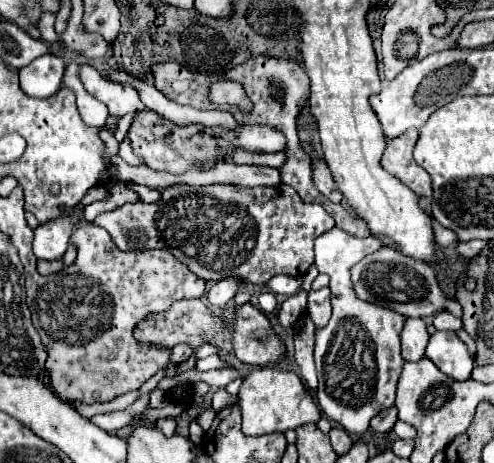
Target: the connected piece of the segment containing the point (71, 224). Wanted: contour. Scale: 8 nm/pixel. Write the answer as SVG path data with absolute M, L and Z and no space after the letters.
M97 186L91 188L81 202L75 206L71 216L55 218L45 224L39 224L35 228L35 238L33 238L33 254L39 260L55 260L61 258L69 246L71 232L75 230L77 222L83 218L84 208L95 201L102 200L109 195L109 188Z

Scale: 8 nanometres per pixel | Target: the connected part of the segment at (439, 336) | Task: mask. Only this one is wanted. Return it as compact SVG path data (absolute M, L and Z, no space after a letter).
M435 332L429 338L425 356L453 380L469 380L475 366L465 342L461 342L455 332Z

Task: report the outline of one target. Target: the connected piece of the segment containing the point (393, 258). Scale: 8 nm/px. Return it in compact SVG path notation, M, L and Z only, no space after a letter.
M379 248L377 252L365 256L357 266L353 266L351 280L361 300L387 306L407 318L425 318L441 310L447 310L461 318L461 304L443 294L435 270L429 264L419 264L409 256L403 256L395 248Z

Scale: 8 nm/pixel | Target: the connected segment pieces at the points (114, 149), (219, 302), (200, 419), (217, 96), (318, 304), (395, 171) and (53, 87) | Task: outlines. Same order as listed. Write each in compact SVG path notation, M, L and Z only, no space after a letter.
M103 128L99 132L99 135L106 145L107 150L109 150L113 156L117 155L119 151L119 143L115 137L106 128Z
M227 276L223 280L217 280L213 284L213 288L209 290L209 306L211 308L223 308L239 290L243 282L239 280L239 276Z
M205 408L205 410L201 410L199 414L197 414L197 424L207 432L209 428L211 428L211 422L215 420L215 416L217 416L217 412L213 410L213 408Z
M215 82L211 84L209 100L217 104L239 104L245 112L251 108L251 102L247 100L241 84L237 82Z
M329 286L309 292L307 312L309 312L311 320L315 322L315 326L319 326L319 328L323 328L329 322L329 318L331 318L331 290L329 290Z
M415 128L405 134L387 140L387 148L381 158L381 168L399 178L407 188L411 188L417 196L431 196L431 178L427 172L413 160L413 146L417 142L419 132Z
M43 54L19 70L19 84L25 94L47 98L61 88L65 60L55 54Z

